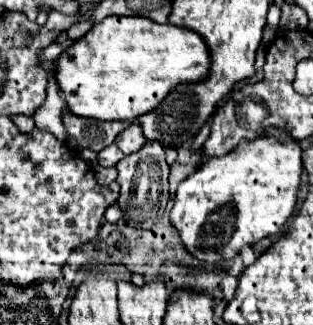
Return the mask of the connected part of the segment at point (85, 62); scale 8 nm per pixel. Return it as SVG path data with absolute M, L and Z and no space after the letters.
M109 16L97 22L83 38L69 46L57 58L57 82L59 90L65 94L69 112L77 116L97 118L97 120L135 120L149 110L155 110L165 96L169 96L179 84L197 84L209 76L211 54L205 40L183 26L157 24L151 18Z

